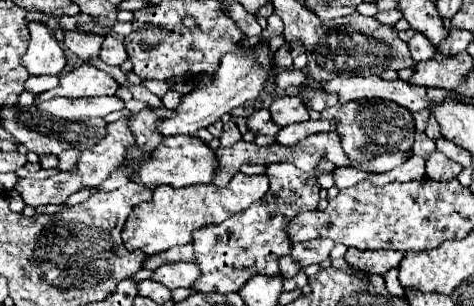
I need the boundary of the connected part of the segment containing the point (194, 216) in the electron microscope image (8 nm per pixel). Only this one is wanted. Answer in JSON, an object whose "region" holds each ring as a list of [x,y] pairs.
{"region":[[[239,173],[235,181],[227,187],[217,187],[213,183],[209,185],[189,185],[189,187],[169,187],[159,185],[153,191],[153,201],[135,205],[133,213],[129,215],[125,227],[123,227],[123,241],[127,249],[141,249],[147,255],[163,253],[171,247],[185,245],[193,241],[193,231],[201,229],[211,223],[221,223],[227,217],[247,209],[251,203],[263,199],[269,191],[269,177],[265,175],[245,175]]]}

